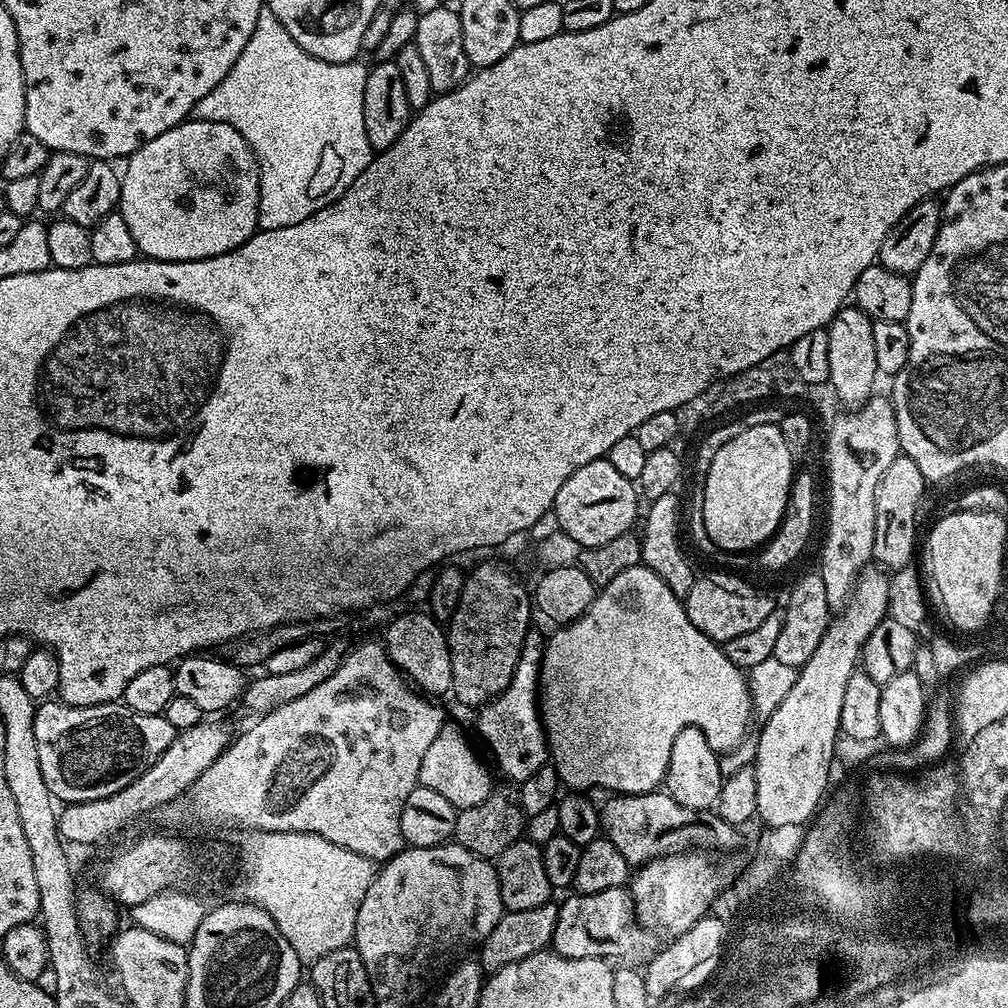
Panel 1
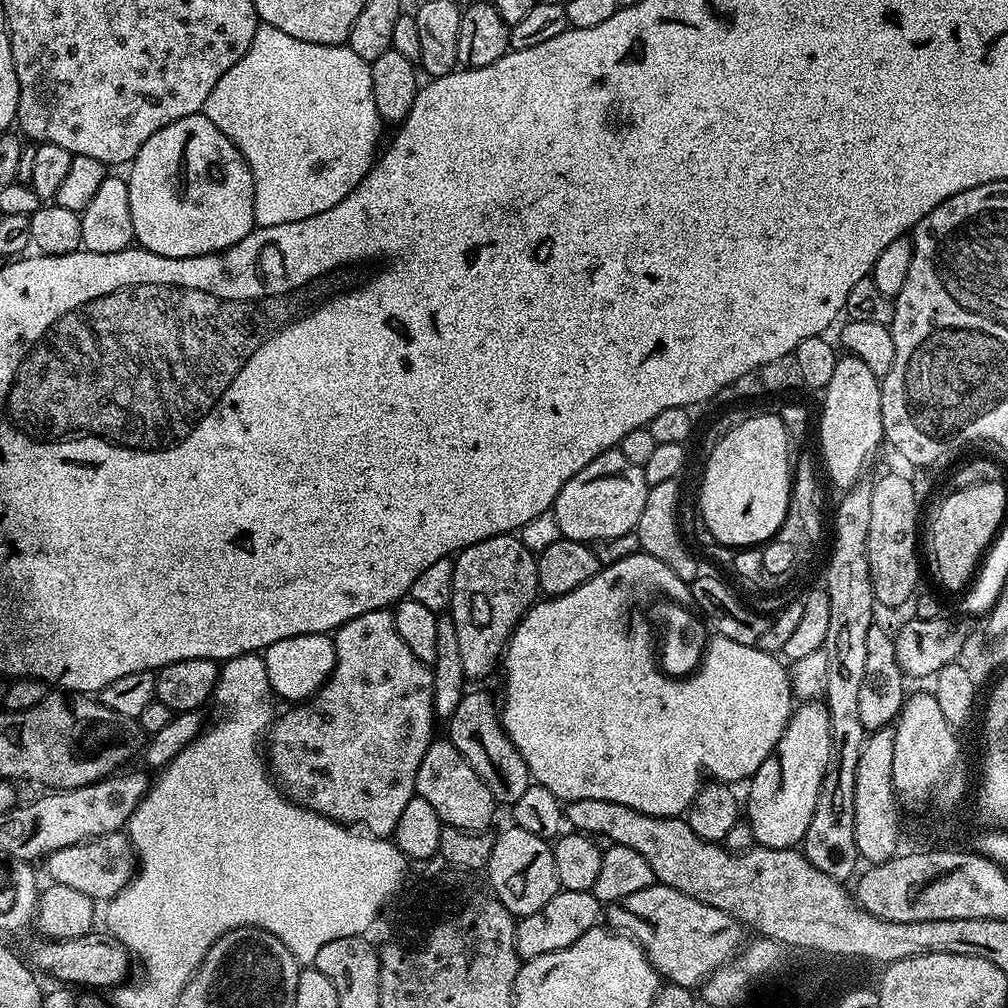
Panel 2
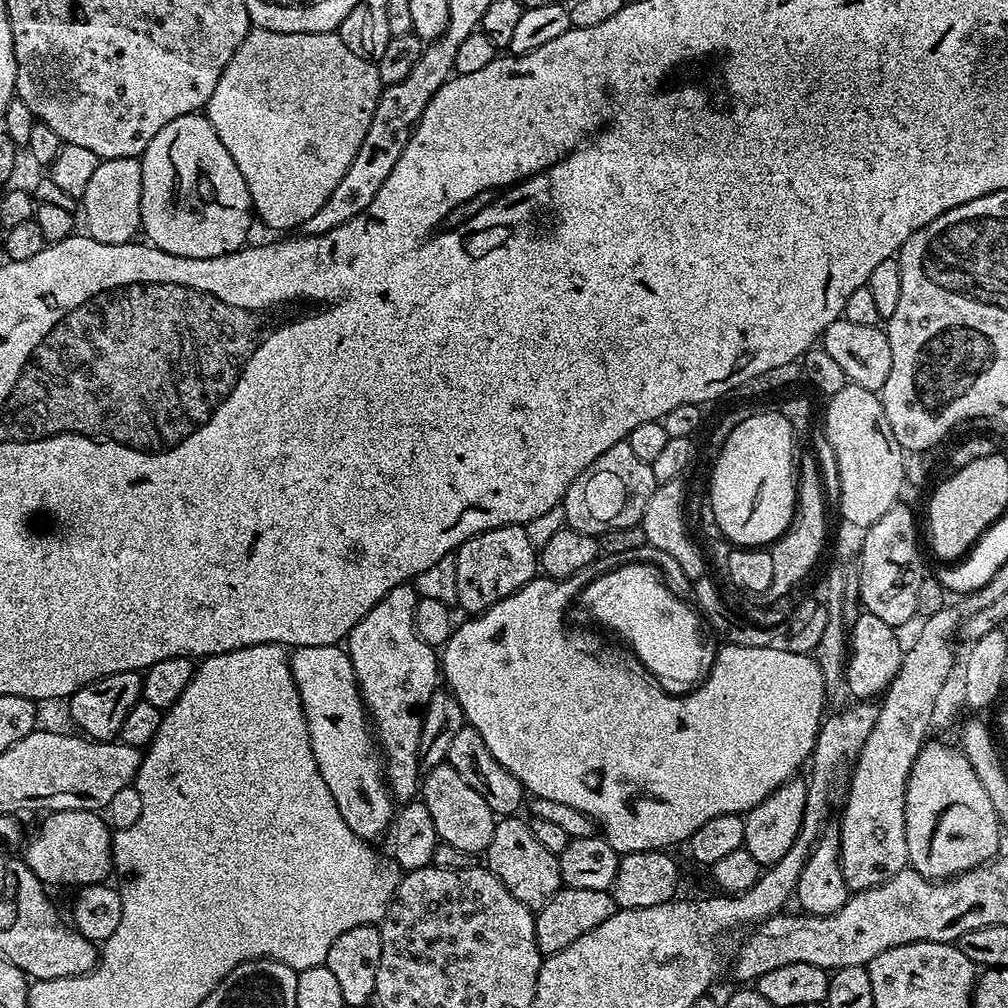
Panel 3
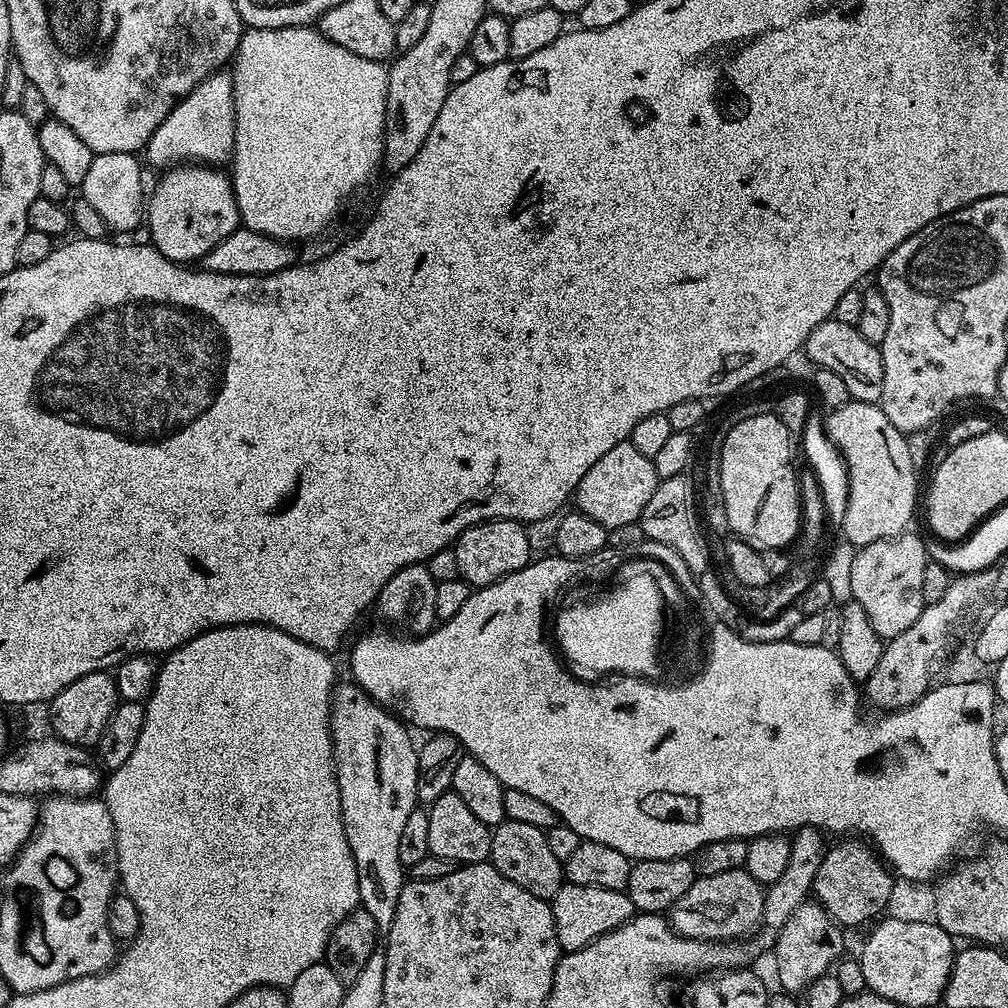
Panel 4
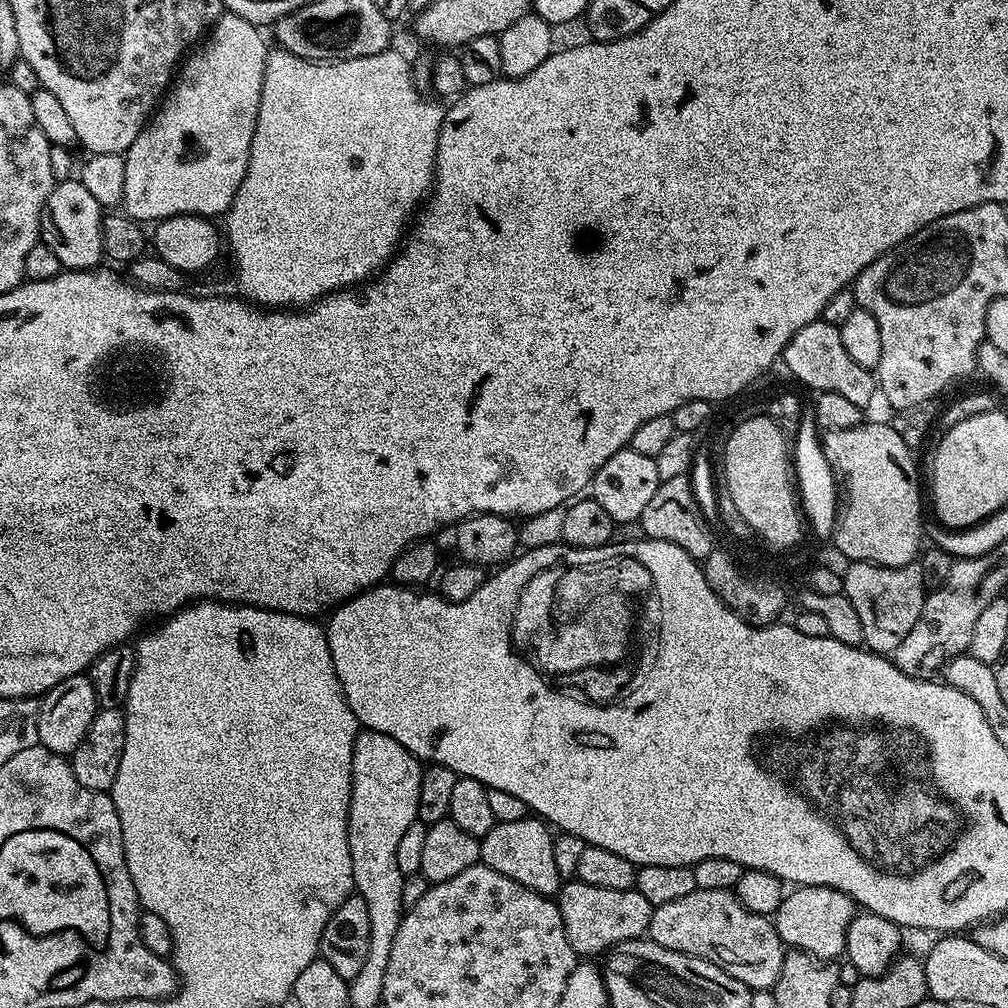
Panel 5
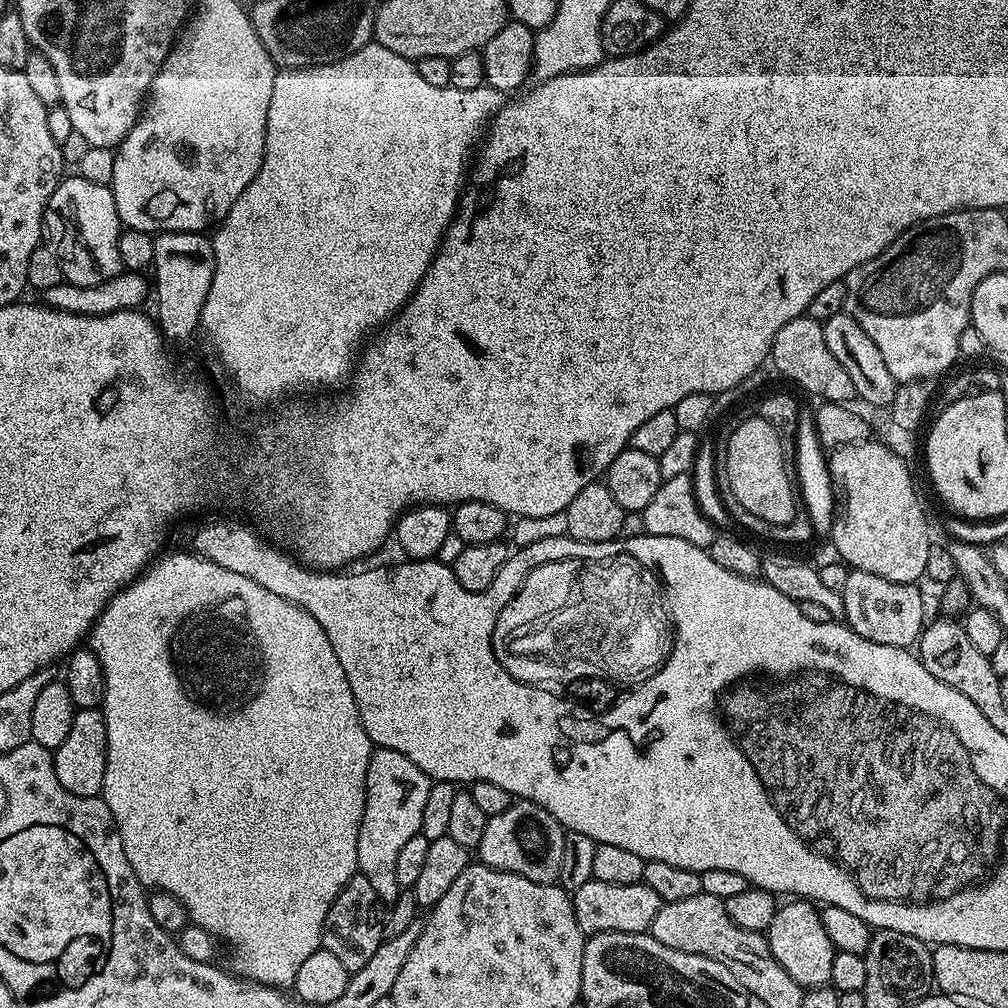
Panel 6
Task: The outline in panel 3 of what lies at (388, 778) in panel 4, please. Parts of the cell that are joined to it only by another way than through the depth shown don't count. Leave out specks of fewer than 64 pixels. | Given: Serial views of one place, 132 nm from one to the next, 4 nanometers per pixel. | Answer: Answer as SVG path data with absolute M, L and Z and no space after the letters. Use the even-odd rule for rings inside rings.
M340 644L330 646L302 646L289 655L288 665L294 678L294 686L298 686L298 698L302 702L302 710L306 718L306 726L310 734L310 750L314 750L314 762L318 766L318 774L322 774L322 782L326 782L326 790L334 797L334 806L338 806L338 814L342 814L342 822L358 838L376 842L380 835L389 831L394 815L394 797L386 779L386 764L378 751L370 717L360 698L360 688L356 685L356 675L352 659Z

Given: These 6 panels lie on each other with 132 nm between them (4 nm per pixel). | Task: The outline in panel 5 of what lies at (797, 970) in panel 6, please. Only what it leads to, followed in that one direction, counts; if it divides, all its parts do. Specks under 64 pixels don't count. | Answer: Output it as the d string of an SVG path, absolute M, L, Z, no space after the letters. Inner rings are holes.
M802 884L785 895L782 906L774 914L774 923L781 941L789 949L808 952L821 962L829 962L835 956L845 955L846 930L857 912L857 905L842 890Z

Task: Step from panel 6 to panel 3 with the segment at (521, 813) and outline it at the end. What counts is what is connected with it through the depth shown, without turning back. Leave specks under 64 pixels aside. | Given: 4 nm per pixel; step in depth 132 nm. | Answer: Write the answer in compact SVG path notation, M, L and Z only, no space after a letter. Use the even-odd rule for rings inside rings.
M500 818L496 821L494 838L486 853L486 867L495 874L498 882L522 902L522 906L539 910L554 898L560 887L560 857L557 853L546 850L538 838L534 838L531 827L523 824L520 818Z

